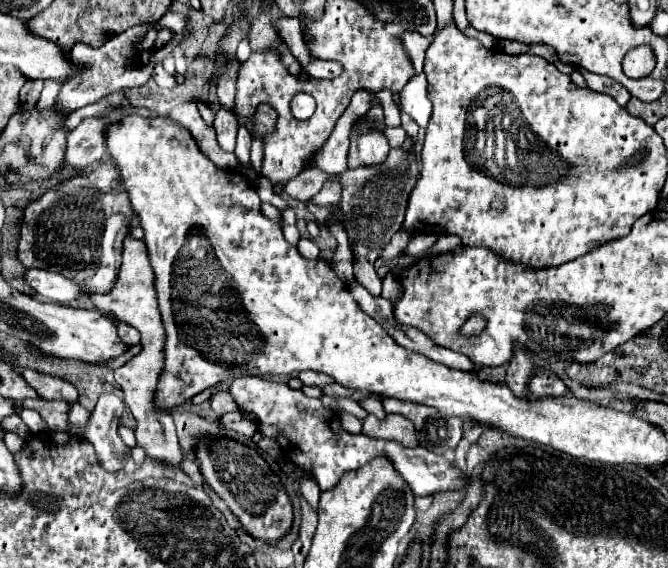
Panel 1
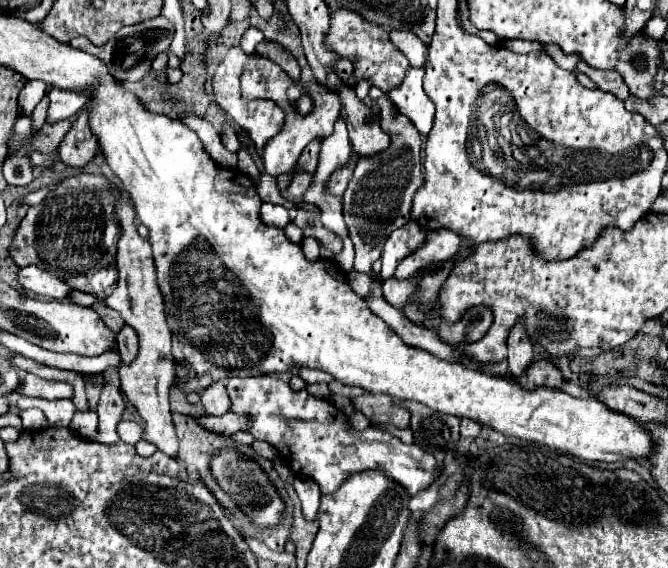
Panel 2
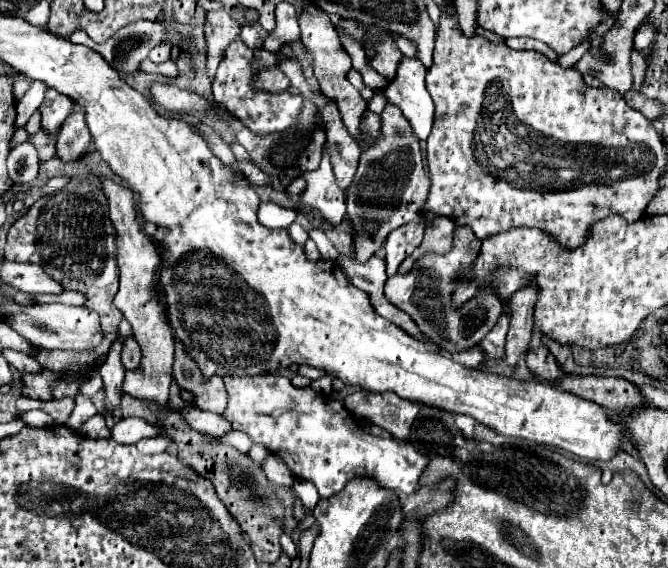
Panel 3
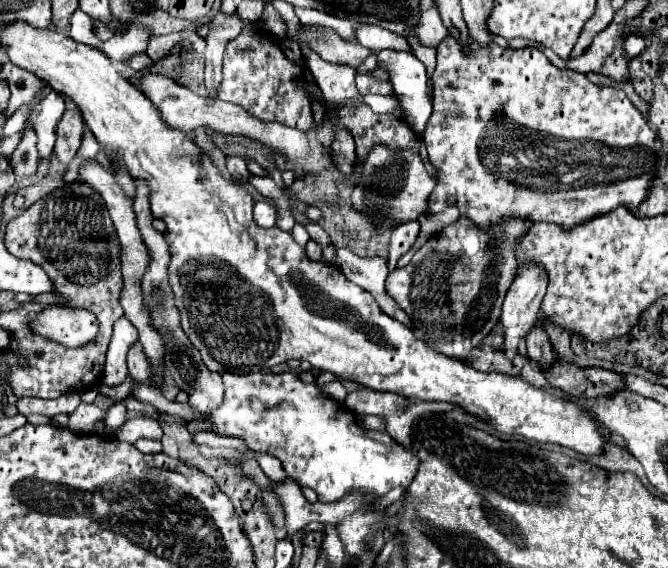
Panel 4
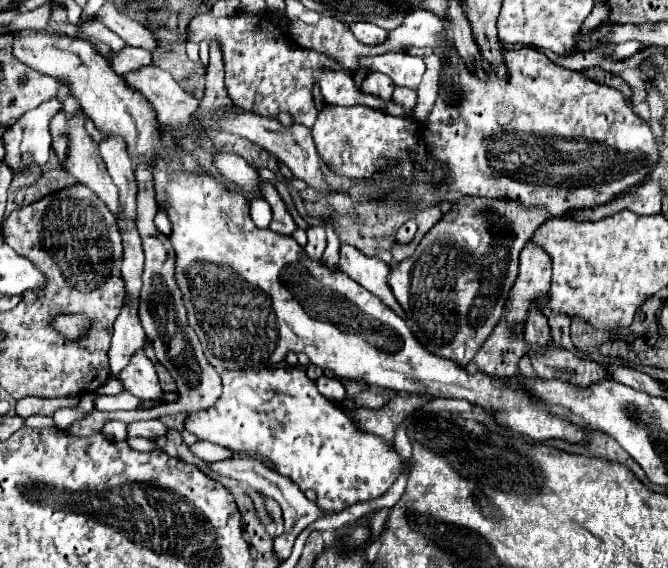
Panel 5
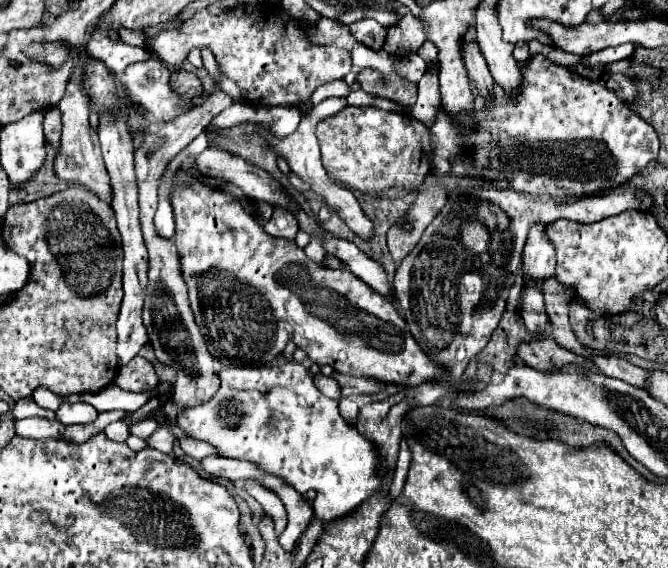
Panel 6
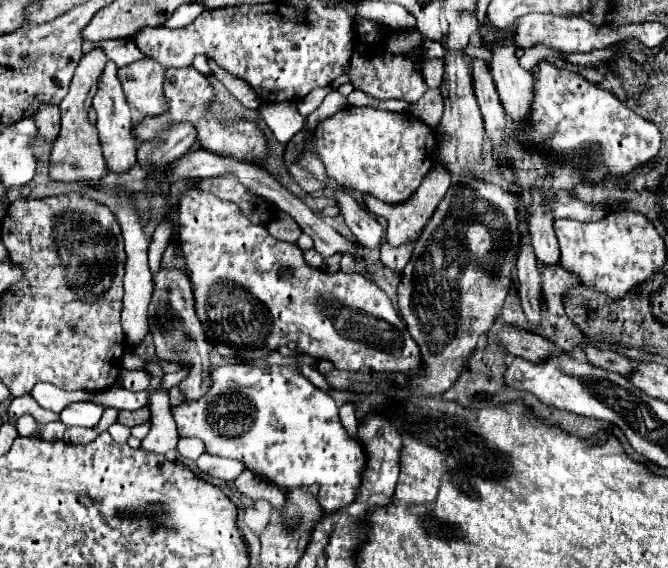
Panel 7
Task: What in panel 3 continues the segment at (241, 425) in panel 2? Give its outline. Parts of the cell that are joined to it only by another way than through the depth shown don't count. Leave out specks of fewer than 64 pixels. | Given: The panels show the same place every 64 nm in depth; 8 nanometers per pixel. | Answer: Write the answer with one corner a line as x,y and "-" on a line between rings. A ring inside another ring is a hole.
184,408
180,410
180,414
198,430
204,434
212,434
212,436
224,436
232,430
230,422
224,416
212,414
212,412
202,412
200,408

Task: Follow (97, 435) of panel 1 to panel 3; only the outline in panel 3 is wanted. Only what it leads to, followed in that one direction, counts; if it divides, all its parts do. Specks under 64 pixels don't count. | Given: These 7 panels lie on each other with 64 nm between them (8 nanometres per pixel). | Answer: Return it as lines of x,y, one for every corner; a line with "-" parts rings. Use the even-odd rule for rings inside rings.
126,320
120,322
120,336
118,340
112,344
110,352
108,352
108,360
106,364
100,368
100,376
104,380
104,390
106,390
106,400
104,400
104,408
102,408
102,416
106,420
108,430
114,428
114,410
120,408
120,398
122,398
122,380
124,380
124,366
120,364
120,342
124,336
132,334
130,326

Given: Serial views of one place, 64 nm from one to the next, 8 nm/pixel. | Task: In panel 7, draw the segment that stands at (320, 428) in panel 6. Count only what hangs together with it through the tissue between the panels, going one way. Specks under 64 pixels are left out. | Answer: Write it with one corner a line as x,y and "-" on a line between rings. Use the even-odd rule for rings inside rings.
236,364
236,366
216,366
212,368
212,386
208,390
208,394
204,394
204,398
200,398
198,402
184,402
176,408
172,408
172,416
178,424
178,434
180,436
194,436
194,438
200,438
204,444
206,444
206,452
208,454
214,454
214,456
224,456
224,458
234,458
234,460
240,460
246,464
248,470
252,470
254,474
258,476
264,476
268,478
270,482
278,484
280,488
288,488
288,490
294,490
294,488
306,488
306,486
312,486
312,484
318,484
320,486
320,492
318,492
318,504
322,508
324,514
332,514
332,512
340,512
344,510
346,506
350,506
356,496
358,496
358,490
362,486
362,474
366,470
366,462
368,462
368,456
366,456
366,450
362,446
362,442
354,436
350,436
344,426
340,424
340,418
338,418
338,406
334,402
334,398
322,390
318,390
302,372
298,366
266,366
266,368
254,368
254,366
242,366
242,364

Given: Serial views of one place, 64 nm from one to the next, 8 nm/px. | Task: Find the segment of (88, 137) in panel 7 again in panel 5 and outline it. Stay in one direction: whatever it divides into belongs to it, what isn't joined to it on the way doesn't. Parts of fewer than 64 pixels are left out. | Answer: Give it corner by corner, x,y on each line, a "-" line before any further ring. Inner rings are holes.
72,94
66,98
64,102
64,112
68,114
68,120
70,120
70,152
68,152
68,158
64,162
64,168
82,184
86,184
88,188
92,188
98,198
112,210
114,216
120,214
120,198
118,198
118,190
104,166
104,160
100,158
98,154
98,146
88,138
86,130
84,130
84,118
80,116
80,106
76,106
76,98
72,98

